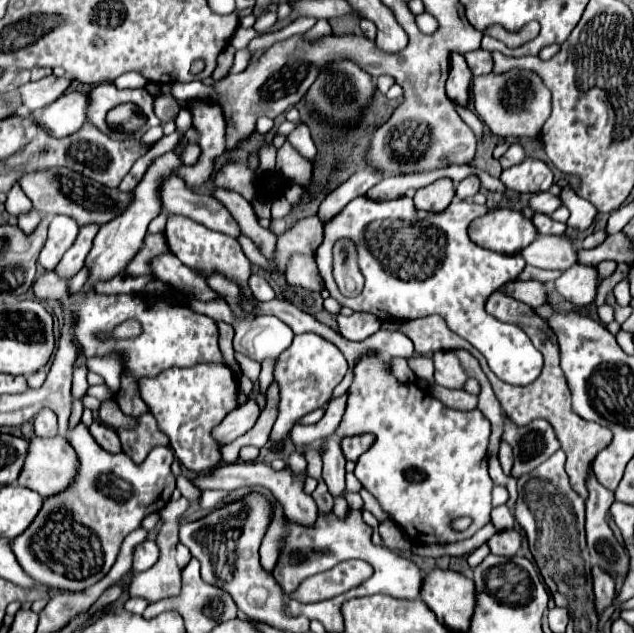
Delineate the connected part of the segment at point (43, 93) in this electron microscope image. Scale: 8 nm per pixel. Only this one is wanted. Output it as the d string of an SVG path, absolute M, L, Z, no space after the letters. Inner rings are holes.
M49 75L39 81L29 81L29 83L21 85L19 93L23 99L23 107L29 111L39 111L39 109L47 107L49 103L53 103L55 99L59 99L65 93L69 83L71 83L69 77Z

